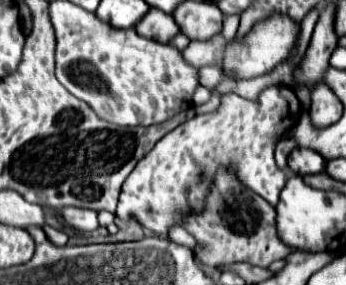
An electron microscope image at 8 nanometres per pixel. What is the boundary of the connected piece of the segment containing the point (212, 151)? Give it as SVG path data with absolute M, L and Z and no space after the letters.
M283 84L265 88L255 102L235 94L225 94L215 112L183 122L165 134L153 150L137 162L121 188L117 216L123 220L133 216L141 226L167 236L167 230L181 222L183 212L203 208L213 174L223 164L233 168L245 186L275 206L287 174L277 168L273 152L277 136L287 132L297 122L297 116L299 100L295 92Z

